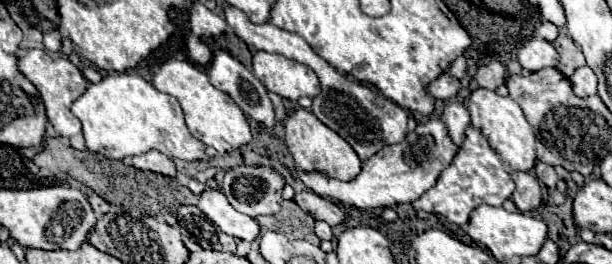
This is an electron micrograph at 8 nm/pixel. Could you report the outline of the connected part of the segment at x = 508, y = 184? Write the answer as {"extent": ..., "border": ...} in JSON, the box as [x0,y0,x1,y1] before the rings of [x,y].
{"extent":[413,126,515,226],"border":[[[467,126],[465,140],[463,140],[459,152],[455,154],[453,162],[441,172],[437,184],[431,190],[427,190],[417,202],[413,202],[413,208],[417,204],[415,210],[441,214],[449,222],[463,226],[469,222],[469,214],[473,208],[477,208],[481,204],[501,206],[503,200],[511,198],[513,190],[515,190],[515,184],[511,180],[511,174],[503,168],[499,156],[493,152],[493,148],[485,140],[485,136],[477,128]]]}

